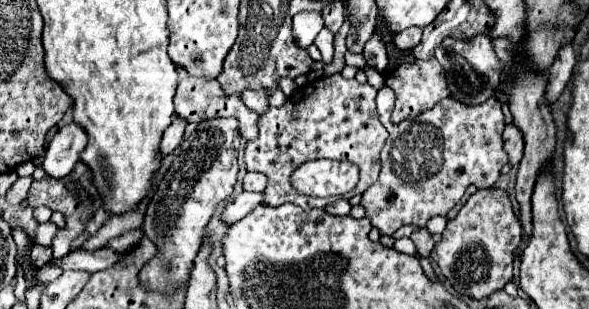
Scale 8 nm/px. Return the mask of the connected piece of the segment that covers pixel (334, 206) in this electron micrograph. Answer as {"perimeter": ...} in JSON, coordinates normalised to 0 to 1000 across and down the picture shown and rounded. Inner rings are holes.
{"perimeter":[[[579,644],[579,650],[565,650],[565,657],[559,657],[559,663],[552,670],[552,683],[555,683],[559,696],[586,702],[586,696],[593,696],[593,683],[596,683],[596,663],[593,663],[593,650]]]}

